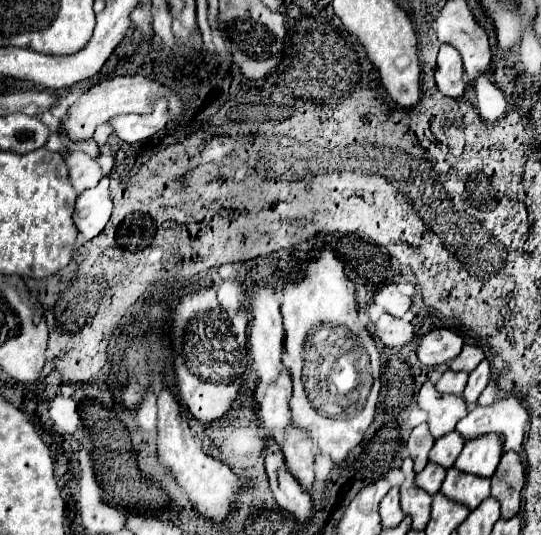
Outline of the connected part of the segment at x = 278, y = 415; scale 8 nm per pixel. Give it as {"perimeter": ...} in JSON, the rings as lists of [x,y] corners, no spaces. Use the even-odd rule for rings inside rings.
{"perimeter":[[[330,251],[318,253],[316,259],[306,265],[306,269],[302,271],[302,277],[290,275],[286,279],[284,299],[282,299],[282,317],[284,317],[284,327],[286,327],[282,363],[288,369],[292,381],[288,379],[286,369],[282,369],[278,381],[270,385],[264,397],[260,399],[262,429],[268,439],[282,441],[286,427],[294,421],[298,429],[314,437],[318,451],[322,455],[328,455],[332,463],[346,461],[348,453],[360,443],[360,439],[364,437],[364,431],[370,427],[374,419],[382,383],[380,383],[380,355],[378,355],[376,343],[372,335],[368,333],[368,329],[360,323],[356,307],[358,307],[358,301],[356,301],[354,283],[346,277],[342,263]],[[336,361],[348,361],[348,363],[336,369]],[[334,371],[354,371],[354,375],[346,381],[346,385],[342,385],[340,381],[336,383],[332,377],[326,375]]]}

